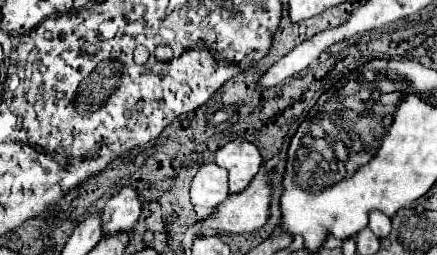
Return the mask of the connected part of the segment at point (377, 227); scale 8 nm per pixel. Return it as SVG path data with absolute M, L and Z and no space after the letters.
M371 211L369 213L369 229L379 237L387 237L391 233L391 219L387 215L383 215L381 211Z

